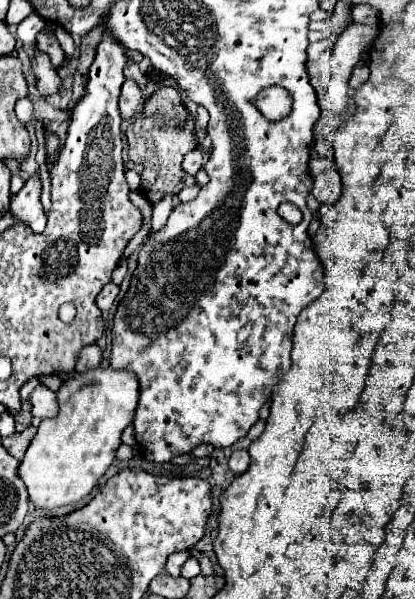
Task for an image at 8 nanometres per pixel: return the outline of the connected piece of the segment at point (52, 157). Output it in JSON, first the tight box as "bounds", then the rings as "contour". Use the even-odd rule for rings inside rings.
{"bounds":[44,129,62,167],"contour":[[[44,129],[44,139],[46,139],[46,161],[52,167],[58,161],[58,151],[62,149],[60,137],[58,133],[50,133],[48,129]]]}

